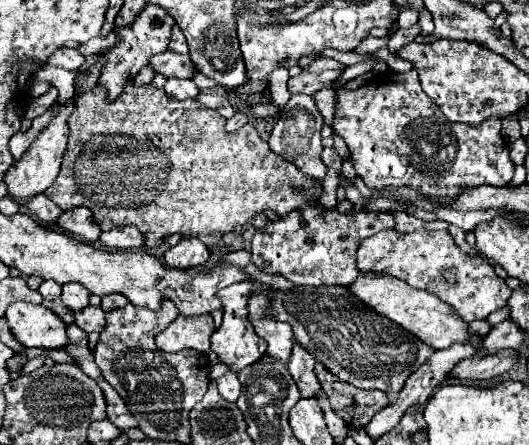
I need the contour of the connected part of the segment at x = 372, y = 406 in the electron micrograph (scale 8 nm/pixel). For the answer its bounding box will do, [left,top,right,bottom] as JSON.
[315,364,389,428]

